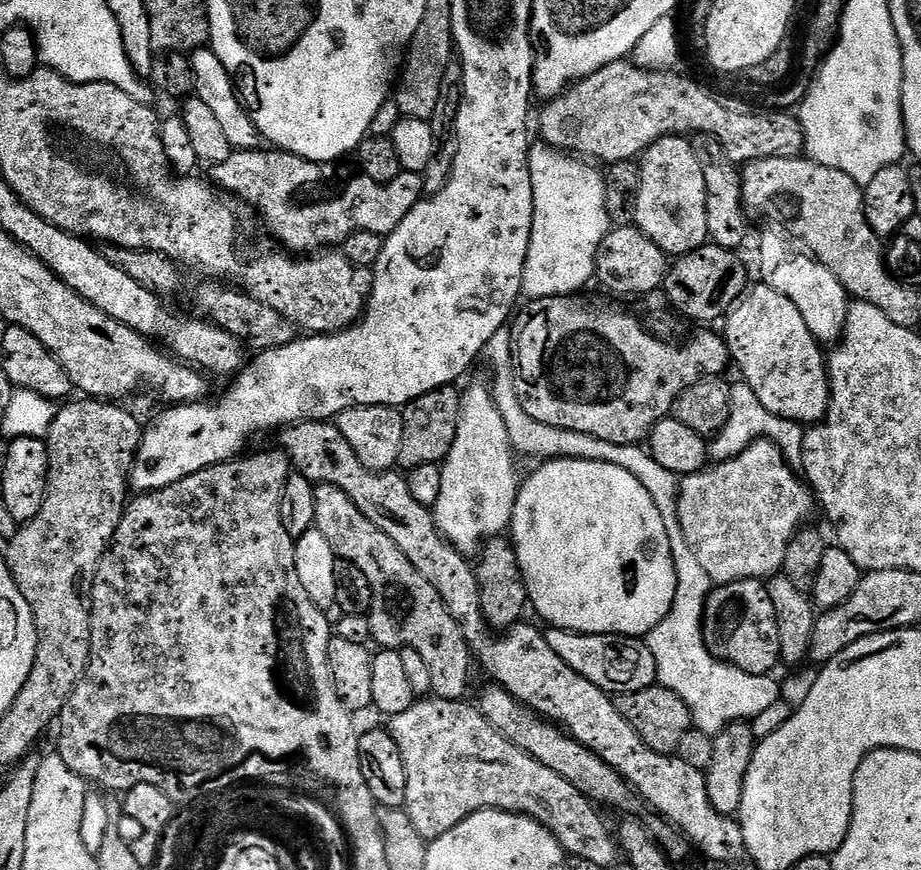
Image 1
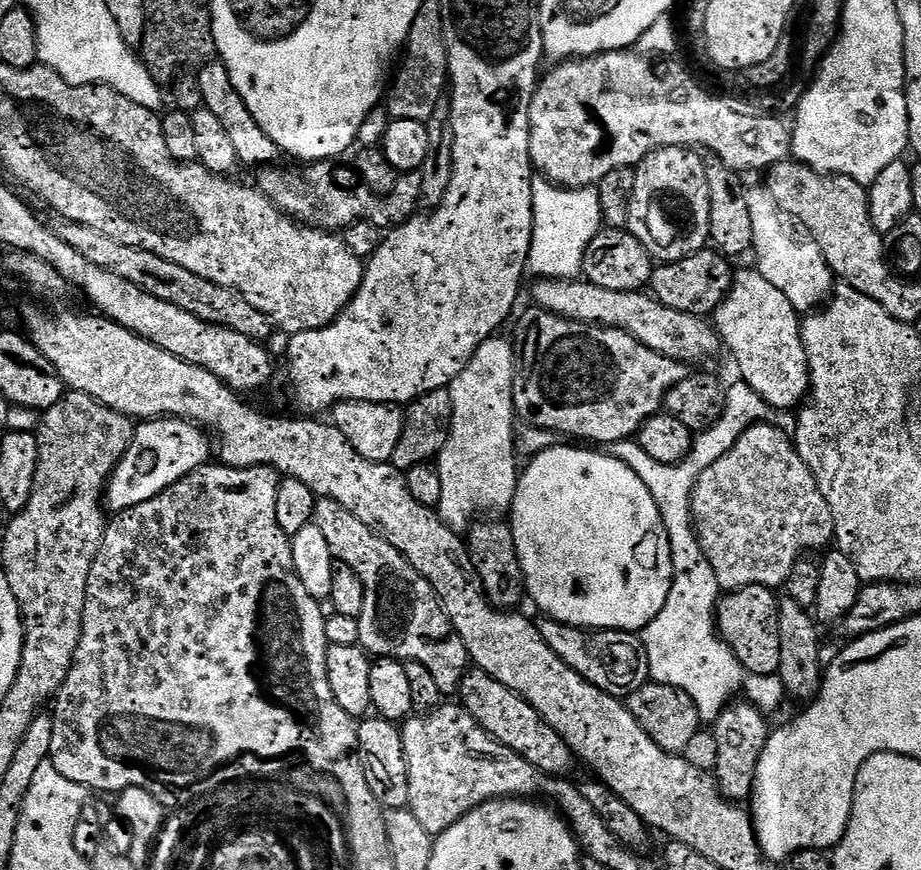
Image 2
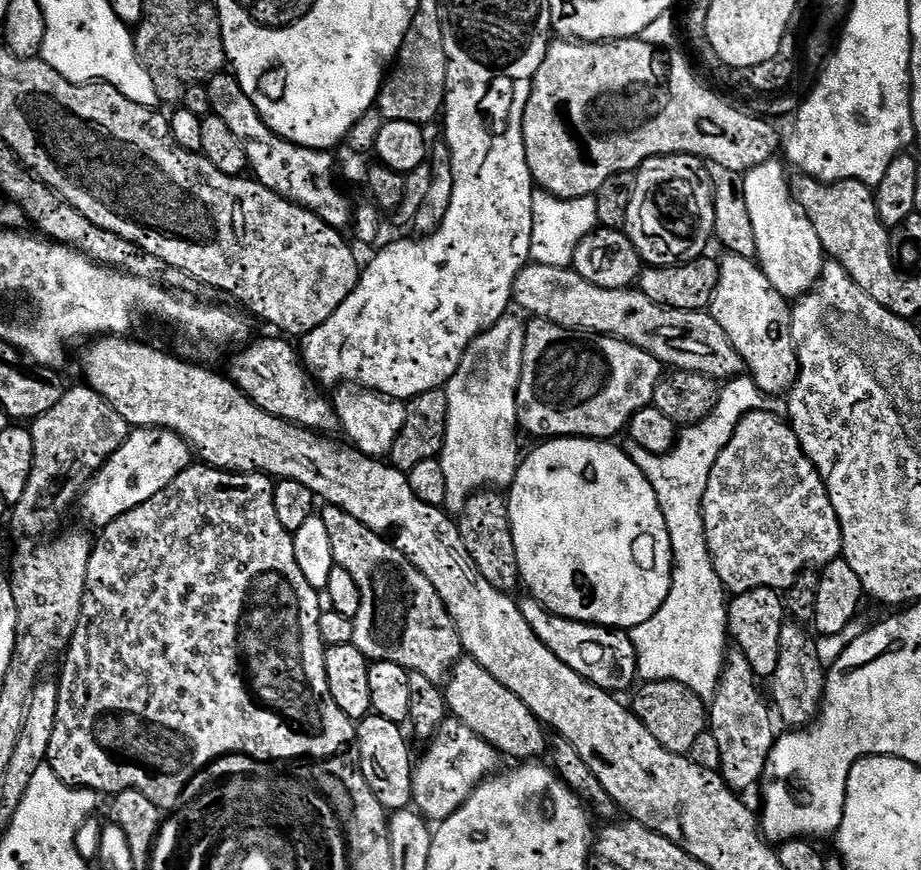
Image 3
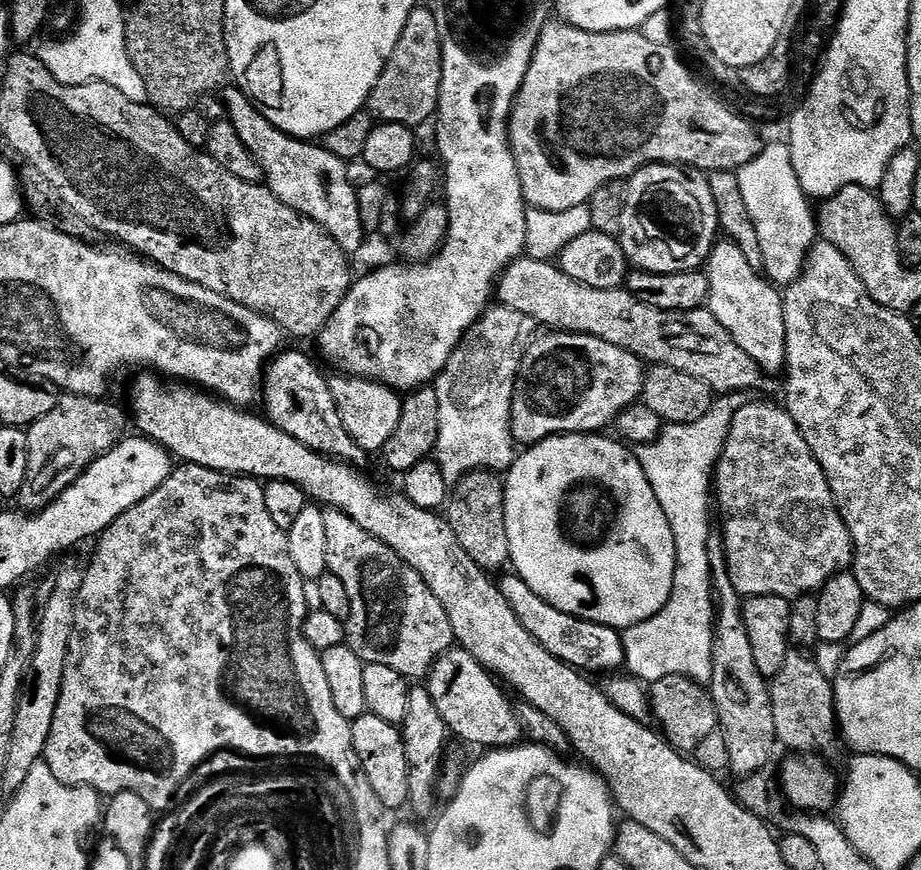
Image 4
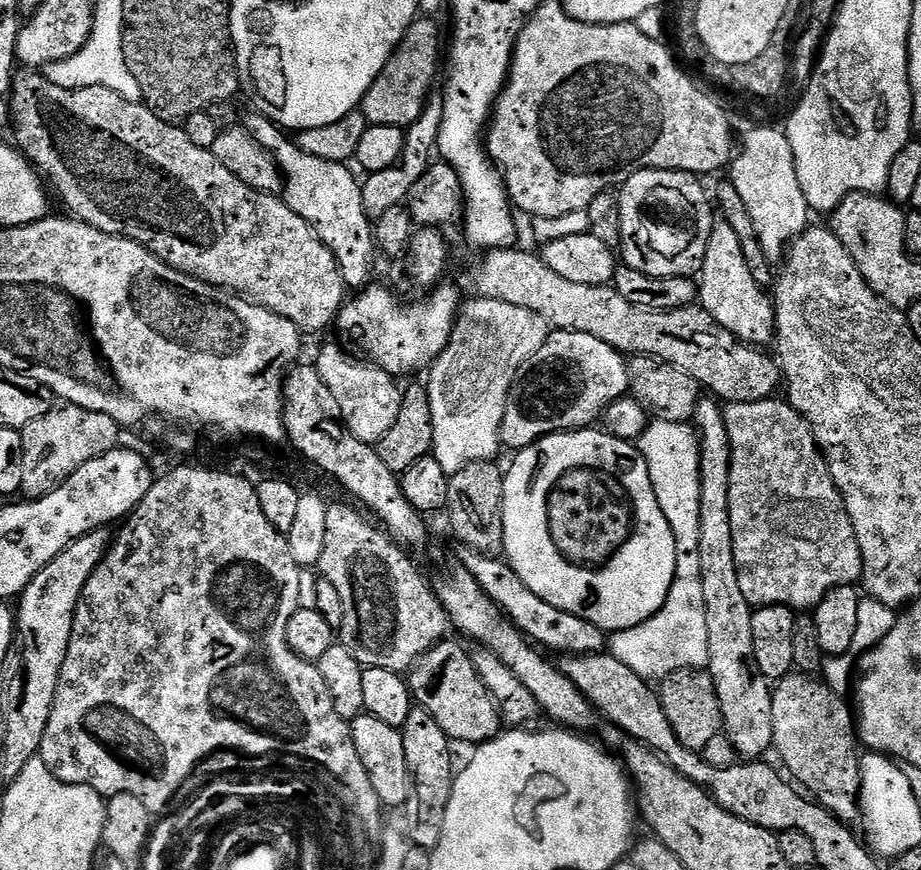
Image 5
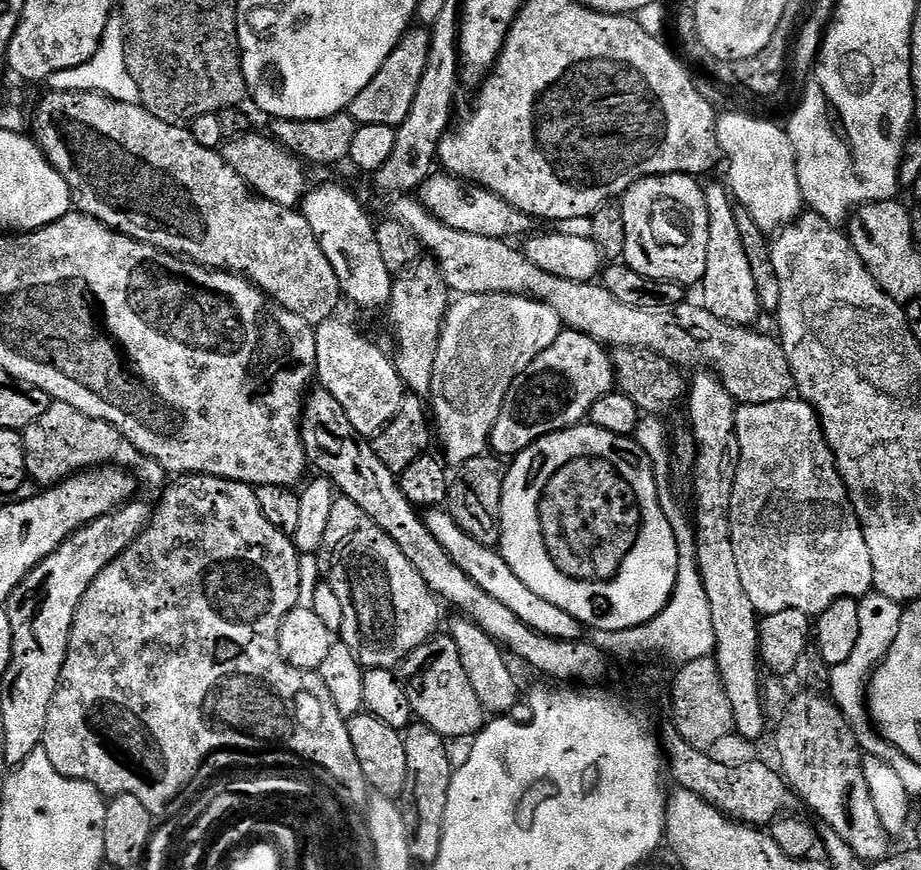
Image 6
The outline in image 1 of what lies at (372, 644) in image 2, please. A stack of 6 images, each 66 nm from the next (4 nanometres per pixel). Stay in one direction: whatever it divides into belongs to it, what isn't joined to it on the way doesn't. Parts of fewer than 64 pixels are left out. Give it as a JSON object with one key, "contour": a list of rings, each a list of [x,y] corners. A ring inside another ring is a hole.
{"contour":[[[318,484],[315,485],[315,490],[315,528],[326,534],[326,542],[330,542],[339,559],[354,562],[354,566],[358,566],[358,570],[362,570],[362,574],[370,578],[370,590],[374,590],[374,598],[367,618],[372,640],[380,643],[379,647],[384,650],[411,650],[422,654],[426,667],[430,669],[432,692],[441,700],[464,700],[468,692],[468,671],[474,668],[474,657],[468,651],[468,643],[458,622],[454,622],[438,590],[434,590],[434,586],[430,586],[430,582],[426,582],[426,578],[418,574],[410,558],[406,558],[406,554],[398,550],[394,541],[385,532],[378,530],[378,526],[374,526],[374,522],[370,522],[370,518],[366,518],[366,514],[362,514],[358,506],[354,506],[354,502],[350,502],[342,489],[333,484]]]}

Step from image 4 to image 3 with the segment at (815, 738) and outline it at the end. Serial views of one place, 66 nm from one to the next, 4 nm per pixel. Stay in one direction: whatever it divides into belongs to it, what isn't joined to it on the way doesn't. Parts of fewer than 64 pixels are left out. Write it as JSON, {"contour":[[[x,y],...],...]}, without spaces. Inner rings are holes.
{"contour":[[[786,622],[782,626],[782,638],[778,638],[778,670],[774,670],[774,674],[770,678],[770,684],[772,684],[772,696],[770,692],[770,700],[774,705],[774,712],[777,717],[780,716],[782,719],[788,723],[788,726],[791,726],[793,729],[800,730],[805,726],[812,723],[813,720],[816,719],[820,714],[820,704],[824,700],[824,678],[826,675],[826,665],[818,658],[818,646],[816,645],[816,640],[814,639],[813,633],[809,631],[807,627],[801,626],[795,622]]]}

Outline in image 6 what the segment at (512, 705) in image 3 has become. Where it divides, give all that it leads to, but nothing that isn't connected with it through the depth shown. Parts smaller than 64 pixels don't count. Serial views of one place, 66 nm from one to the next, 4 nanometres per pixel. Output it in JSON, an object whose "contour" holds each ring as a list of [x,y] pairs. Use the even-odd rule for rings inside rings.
{"contour":[[[437,634],[418,646],[418,650],[414,650],[398,665],[398,675],[406,695],[410,697],[413,717],[419,723],[430,726],[430,730],[434,730],[445,740],[455,742],[463,736],[472,738],[484,727],[484,707],[466,676],[458,646],[448,634]]]}

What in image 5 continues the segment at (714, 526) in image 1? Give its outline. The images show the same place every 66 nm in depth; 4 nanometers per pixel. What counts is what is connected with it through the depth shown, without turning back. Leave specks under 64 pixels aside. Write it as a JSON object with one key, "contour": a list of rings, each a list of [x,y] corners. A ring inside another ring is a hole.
{"contour":[[[769,398],[758,402],[742,402],[728,404],[724,408],[726,426],[730,434],[730,527],[734,530],[734,562],[738,566],[738,583],[742,586],[742,594],[753,606],[781,604],[793,610],[812,610],[816,605],[838,586],[855,585],[864,575],[862,566],[862,550],[858,550],[858,538],[854,534],[854,522],[850,522],[850,514],[844,505],[838,486],[834,486],[834,478],[830,474],[830,466],[824,455],[820,453],[818,442],[810,430],[810,426],[794,410],[791,404],[780,398]]]}

